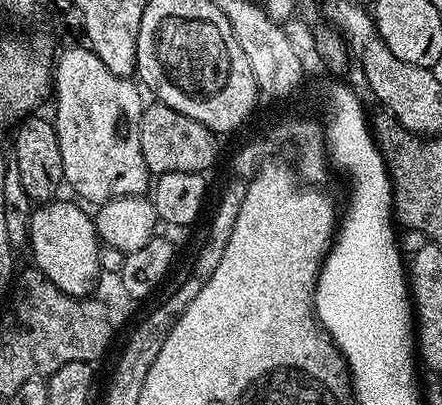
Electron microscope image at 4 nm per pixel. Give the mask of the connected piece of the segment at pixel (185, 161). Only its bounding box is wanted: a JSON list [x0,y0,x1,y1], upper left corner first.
[139,103,218,175]

